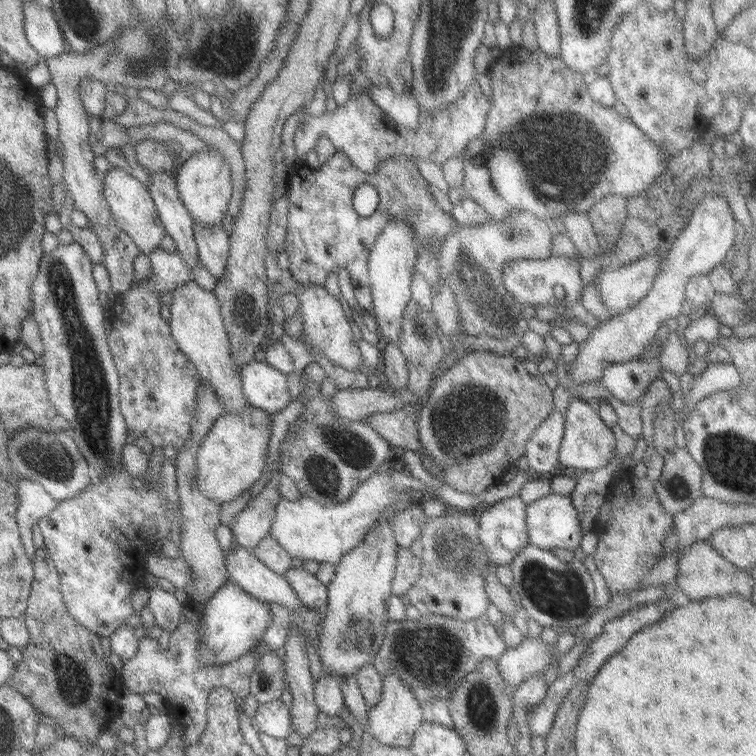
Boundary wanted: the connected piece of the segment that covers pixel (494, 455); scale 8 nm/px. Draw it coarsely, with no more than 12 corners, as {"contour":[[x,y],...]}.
{"contour":[[466,348],[418,410],[441,483],[482,494],[553,411],[542,373]]}

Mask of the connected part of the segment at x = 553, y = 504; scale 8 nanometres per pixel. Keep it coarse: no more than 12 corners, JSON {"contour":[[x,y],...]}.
{"contour":[[571,498],[526,505],[529,544],[575,551],[584,533]]}

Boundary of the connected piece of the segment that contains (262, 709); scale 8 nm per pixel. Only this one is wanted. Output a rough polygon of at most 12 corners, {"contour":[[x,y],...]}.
{"contour":[[258,704],[252,725],[272,738],[293,732],[289,707]]}

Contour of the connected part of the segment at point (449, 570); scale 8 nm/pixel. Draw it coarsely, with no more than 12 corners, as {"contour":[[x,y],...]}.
{"contour":[[472,512],[426,521],[420,615],[486,617],[496,565]]}

